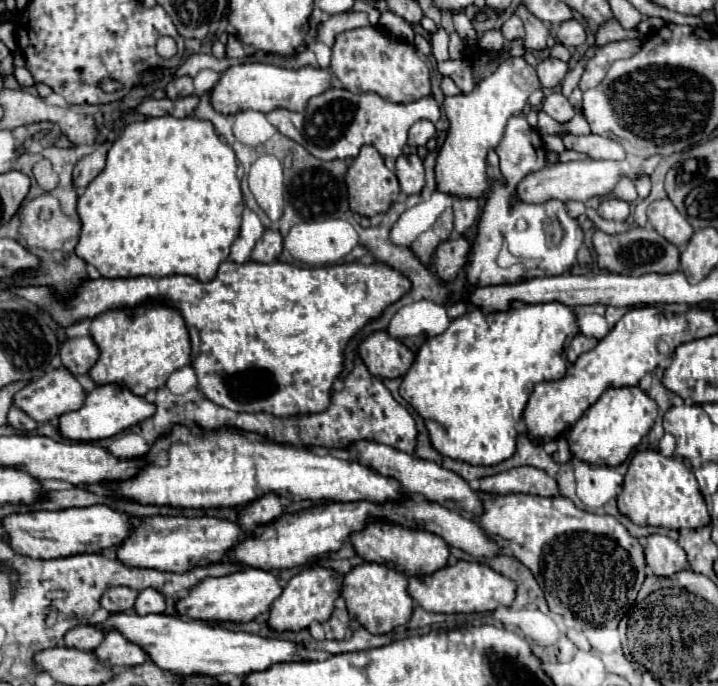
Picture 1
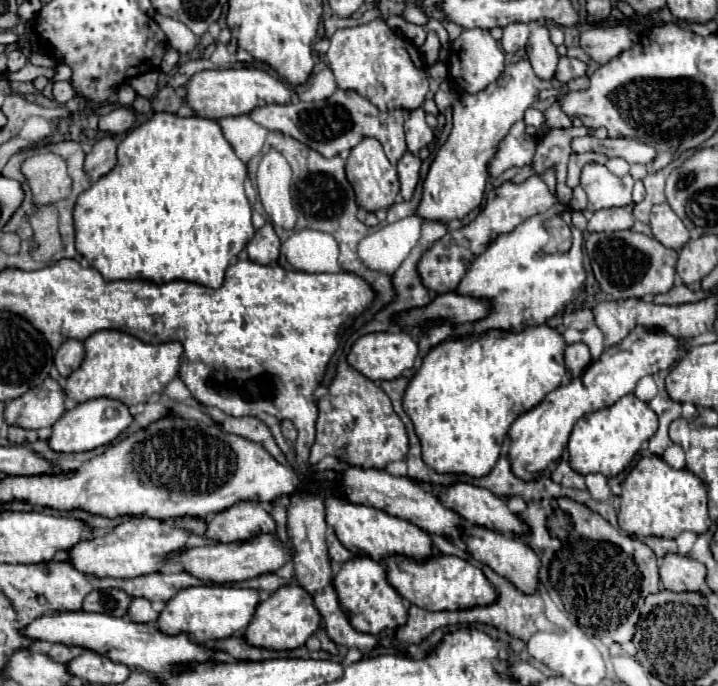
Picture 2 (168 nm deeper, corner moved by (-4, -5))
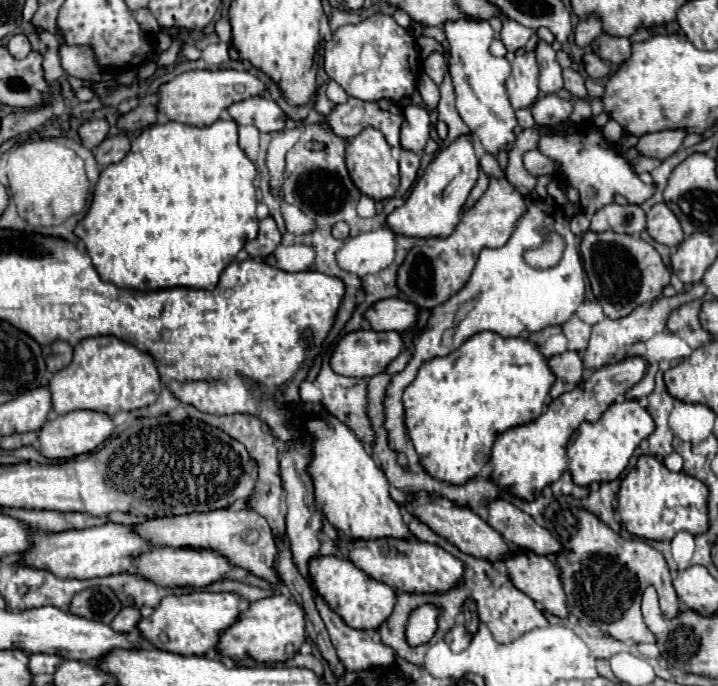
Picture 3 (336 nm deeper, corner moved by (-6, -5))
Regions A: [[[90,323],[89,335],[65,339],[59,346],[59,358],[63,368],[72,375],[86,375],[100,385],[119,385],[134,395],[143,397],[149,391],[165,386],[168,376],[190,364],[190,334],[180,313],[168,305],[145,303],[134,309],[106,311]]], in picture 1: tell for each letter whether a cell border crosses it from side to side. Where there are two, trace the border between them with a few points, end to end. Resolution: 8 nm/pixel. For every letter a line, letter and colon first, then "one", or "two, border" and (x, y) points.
A: two, border (89, 335), (97, 348), (98, 355), (87, 373)

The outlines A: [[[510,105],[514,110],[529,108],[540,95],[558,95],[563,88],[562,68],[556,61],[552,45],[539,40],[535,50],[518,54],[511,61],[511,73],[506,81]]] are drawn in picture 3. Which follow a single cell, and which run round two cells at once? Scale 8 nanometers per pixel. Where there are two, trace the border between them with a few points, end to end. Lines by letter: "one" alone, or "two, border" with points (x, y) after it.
A: two, border (535, 50), (538, 65), (538, 92), (540, 94)

